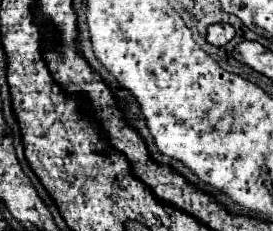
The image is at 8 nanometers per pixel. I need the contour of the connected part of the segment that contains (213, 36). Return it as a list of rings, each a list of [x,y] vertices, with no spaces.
[[[216,23],[216,25],[210,25],[210,27],[208,27],[206,41],[208,41],[210,45],[222,47],[222,45],[226,45],[226,43],[228,43],[232,37],[234,37],[234,27],[232,27],[232,25]]]

